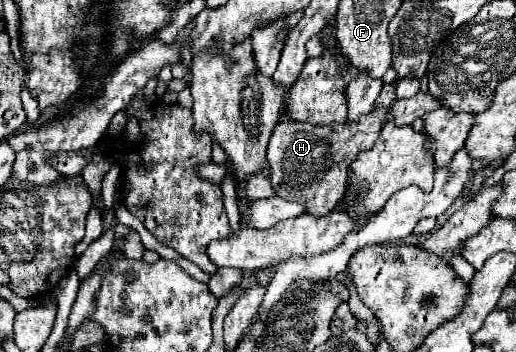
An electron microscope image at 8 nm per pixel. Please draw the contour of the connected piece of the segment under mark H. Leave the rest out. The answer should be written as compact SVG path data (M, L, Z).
M375 109L367 117L361 117L355 125L295 125L281 115L273 129L271 143L267 147L269 181L277 197L297 201L305 207L305 213L313 217L327 215L335 209L337 201L347 187L349 163L365 149L369 149L381 133L389 117L389 111Z

